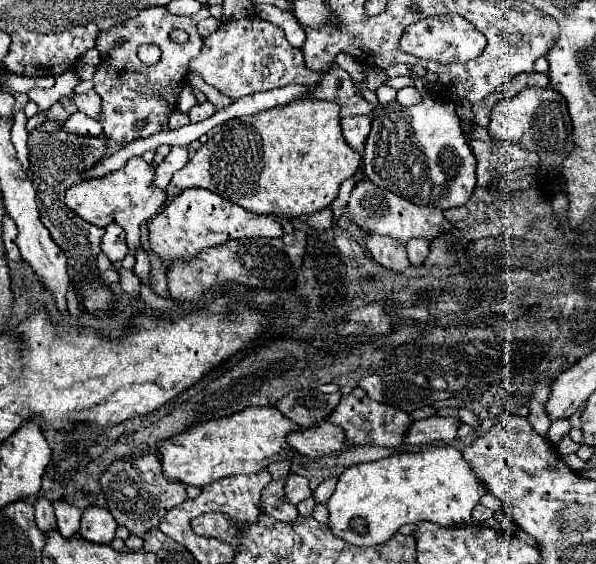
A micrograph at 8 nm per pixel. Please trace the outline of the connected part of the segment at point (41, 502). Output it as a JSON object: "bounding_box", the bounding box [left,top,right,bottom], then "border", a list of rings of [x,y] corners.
{"bounding_box":[33,497,55,533],"border":[[[35,497],[33,501],[33,507],[35,507],[35,521],[37,521],[37,527],[47,533],[49,529],[55,527],[55,513],[53,513],[53,505],[47,497]]]}

